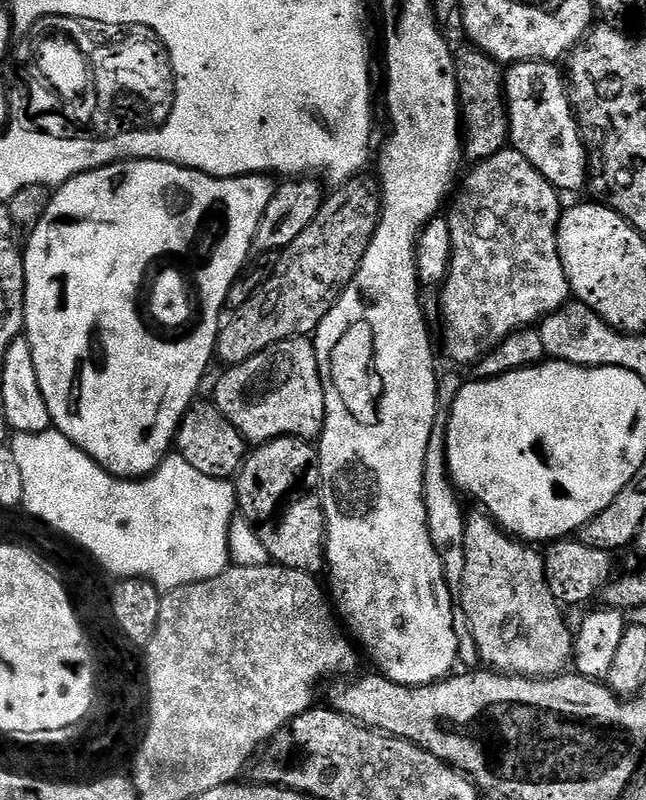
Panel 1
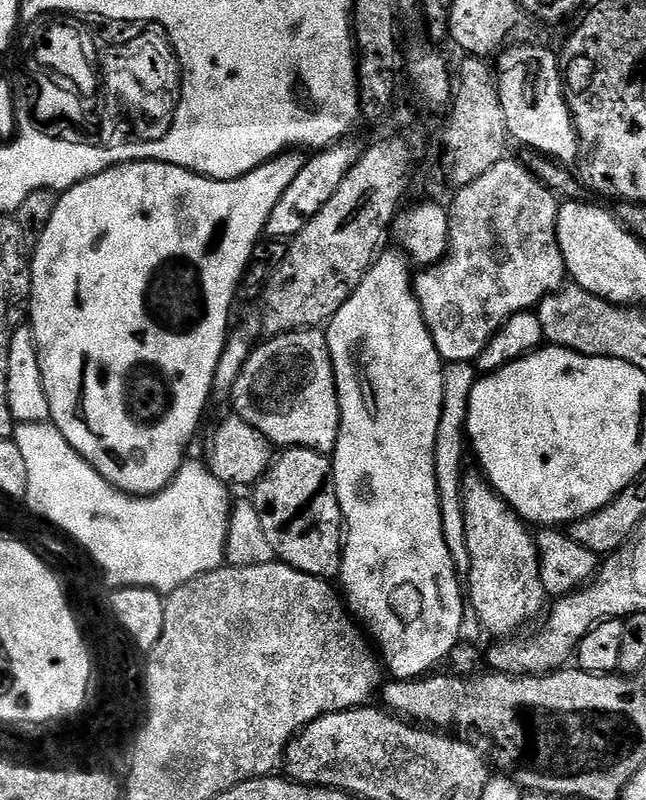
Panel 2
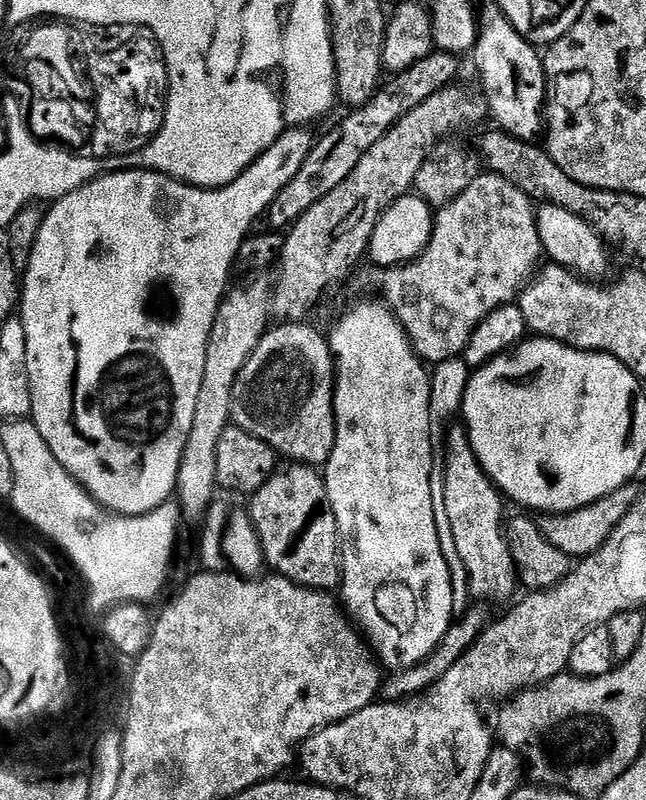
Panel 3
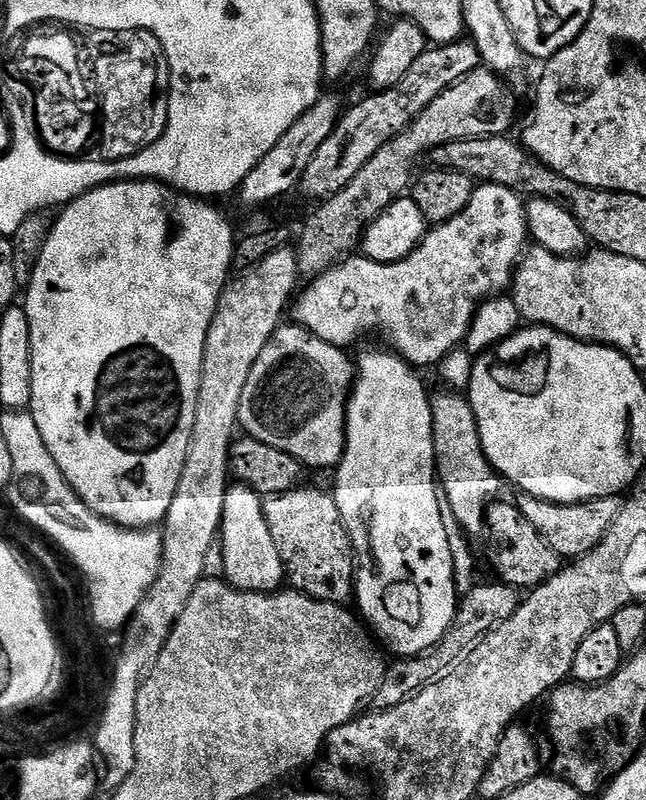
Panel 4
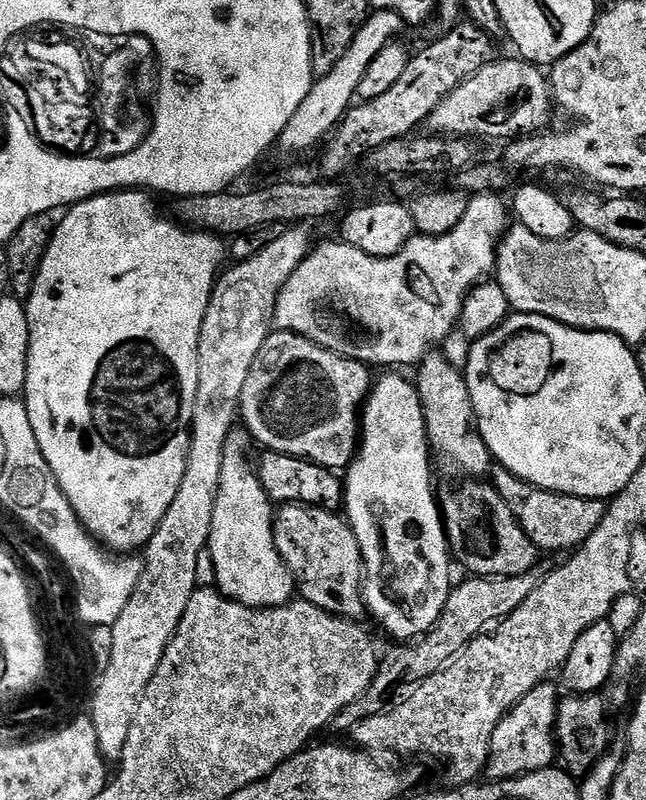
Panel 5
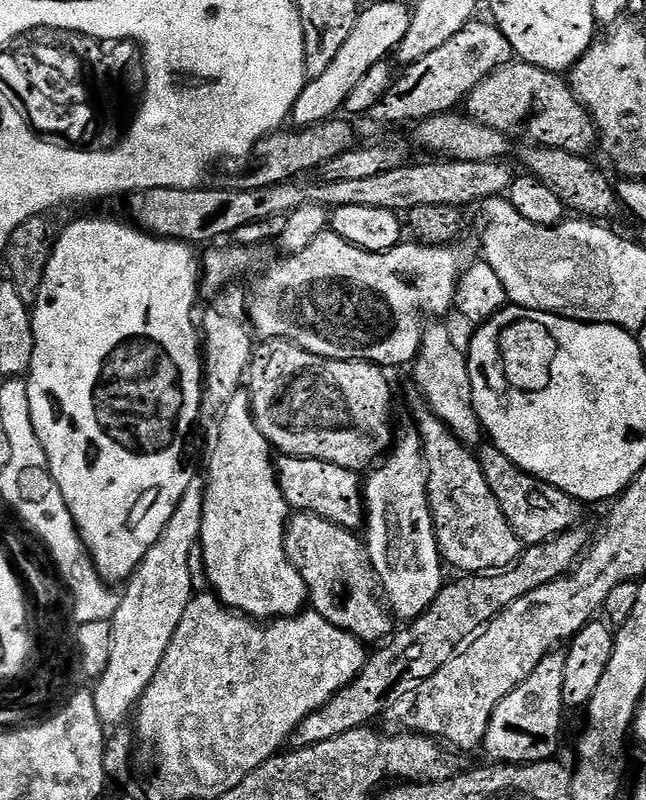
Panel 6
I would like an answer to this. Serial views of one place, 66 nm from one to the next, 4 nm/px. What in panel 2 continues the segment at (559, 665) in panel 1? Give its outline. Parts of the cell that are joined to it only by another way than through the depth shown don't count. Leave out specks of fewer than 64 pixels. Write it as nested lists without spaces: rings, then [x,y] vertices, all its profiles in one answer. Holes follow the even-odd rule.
[[[470,476],[463,477],[460,490],[464,507],[465,534],[462,552],[468,555],[468,580],[466,576],[466,604],[476,615],[476,620],[489,632],[492,638],[508,638],[535,618],[538,608],[546,603],[544,587],[540,581],[540,561],[538,553],[530,540],[529,529],[525,527],[519,516],[506,507],[503,500],[488,487],[483,479]]]

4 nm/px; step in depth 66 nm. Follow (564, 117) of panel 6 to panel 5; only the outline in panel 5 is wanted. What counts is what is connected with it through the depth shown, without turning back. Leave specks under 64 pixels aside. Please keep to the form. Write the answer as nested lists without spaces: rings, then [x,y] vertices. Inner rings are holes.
[[[493,58],[466,82],[462,82],[438,106],[426,121],[429,133],[445,138],[477,138],[489,136],[492,140],[511,142],[547,129],[554,113],[552,89],[539,67],[523,58],[500,60]]]

